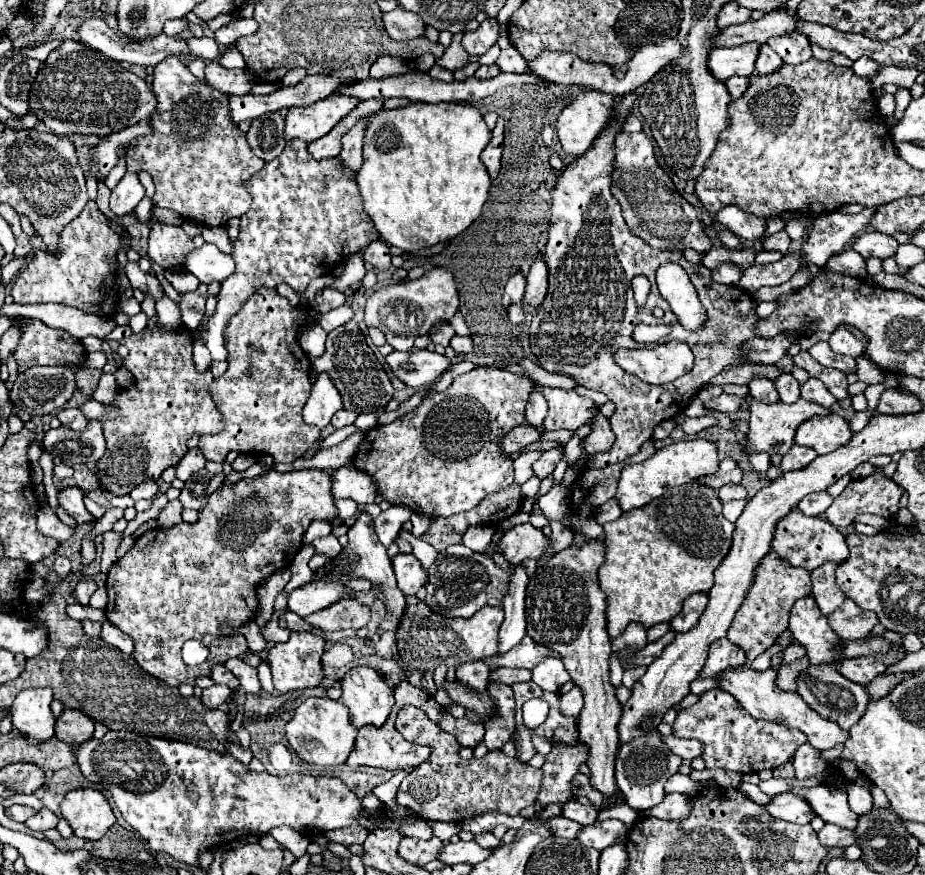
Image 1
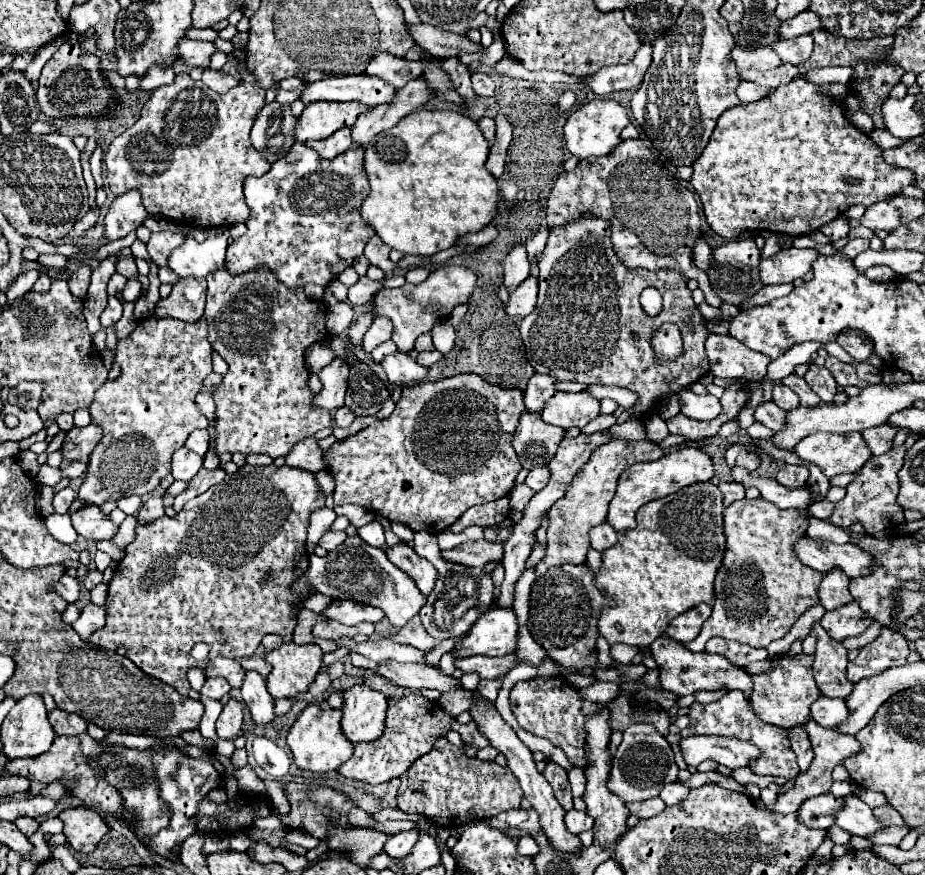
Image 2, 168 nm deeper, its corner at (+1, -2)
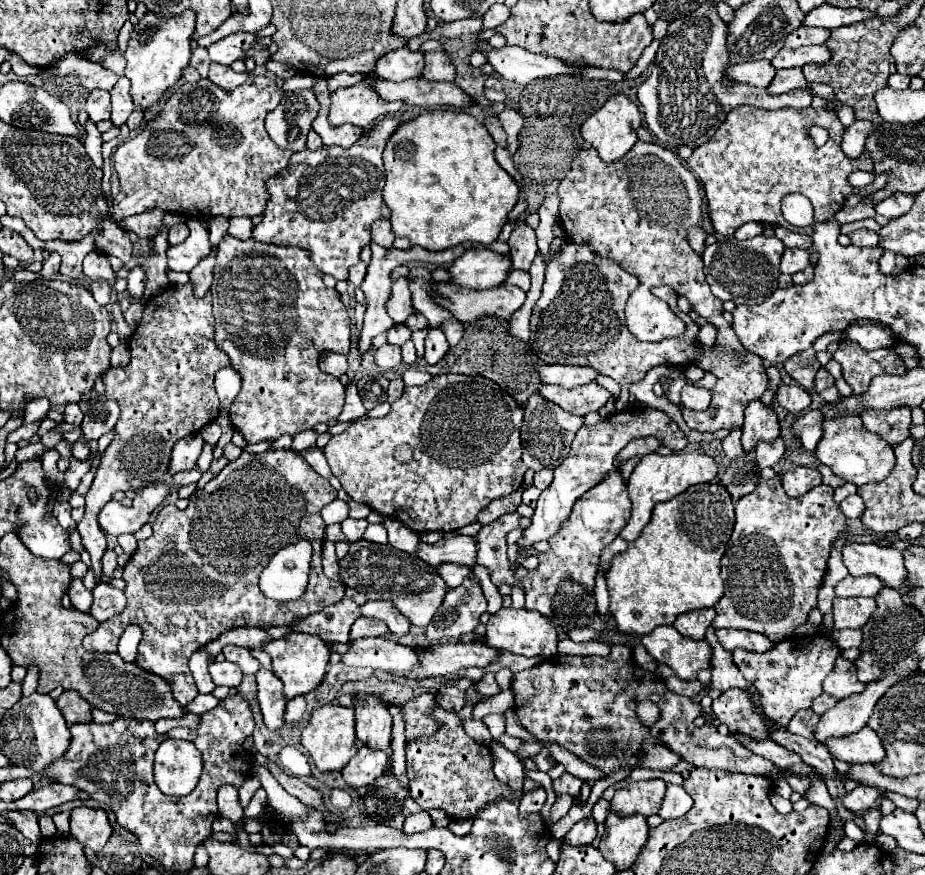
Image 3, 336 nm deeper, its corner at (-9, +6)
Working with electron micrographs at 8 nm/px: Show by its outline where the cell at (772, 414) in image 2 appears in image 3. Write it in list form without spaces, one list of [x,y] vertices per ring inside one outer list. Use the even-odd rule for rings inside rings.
[[[811,409],[805,415],[799,415],[793,423],[791,423],[791,431],[793,435],[801,441],[801,445],[809,451],[815,451],[815,445],[819,443],[821,435],[823,435],[823,419],[819,417],[819,409]]]

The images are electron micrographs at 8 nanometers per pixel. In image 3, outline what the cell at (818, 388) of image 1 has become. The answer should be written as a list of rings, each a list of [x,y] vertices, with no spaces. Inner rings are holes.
[[[807,349],[807,351],[799,351],[793,357],[789,357],[785,361],[785,371],[809,393],[815,393],[815,373],[821,367],[815,359],[815,351]]]

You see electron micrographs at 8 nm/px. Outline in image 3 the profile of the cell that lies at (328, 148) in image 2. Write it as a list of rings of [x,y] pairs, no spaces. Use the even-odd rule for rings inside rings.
[[[328,107],[319,109],[315,121],[313,121],[313,129],[321,135],[323,145],[339,145],[339,147],[351,147],[359,141],[359,137],[365,135],[363,129],[355,129],[355,125],[339,125],[339,127],[331,127],[327,121]]]

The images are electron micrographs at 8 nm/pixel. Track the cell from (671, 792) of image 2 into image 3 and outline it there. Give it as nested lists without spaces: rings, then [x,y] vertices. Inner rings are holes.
[[[669,783],[663,805],[659,809],[659,815],[663,819],[675,819],[675,817],[681,817],[683,813],[687,813],[691,809],[691,805],[693,805],[693,799],[681,785]]]

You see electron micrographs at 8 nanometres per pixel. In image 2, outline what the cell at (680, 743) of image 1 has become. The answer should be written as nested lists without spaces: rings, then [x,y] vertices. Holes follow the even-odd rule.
[[[687,737],[681,739],[681,753],[687,765],[697,767],[701,761],[715,761],[729,769],[749,767],[757,759],[757,747],[733,737]]]

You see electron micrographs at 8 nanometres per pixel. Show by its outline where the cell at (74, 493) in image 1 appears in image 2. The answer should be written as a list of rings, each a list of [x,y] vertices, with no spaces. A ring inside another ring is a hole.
[[[85,507],[79,509],[71,515],[73,527],[79,535],[91,541],[101,541],[101,539],[113,539],[115,533],[119,531],[117,525],[111,523],[111,519],[99,509],[99,507]]]

